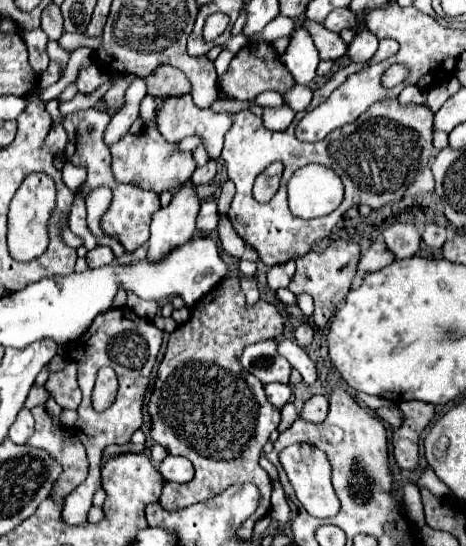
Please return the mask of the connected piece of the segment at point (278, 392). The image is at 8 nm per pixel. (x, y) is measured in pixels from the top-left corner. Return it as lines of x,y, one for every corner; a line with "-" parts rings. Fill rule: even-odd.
269,383
265,385
265,393
267,393
267,399
277,407
281,409
285,403
291,401
291,385
285,385
285,383

